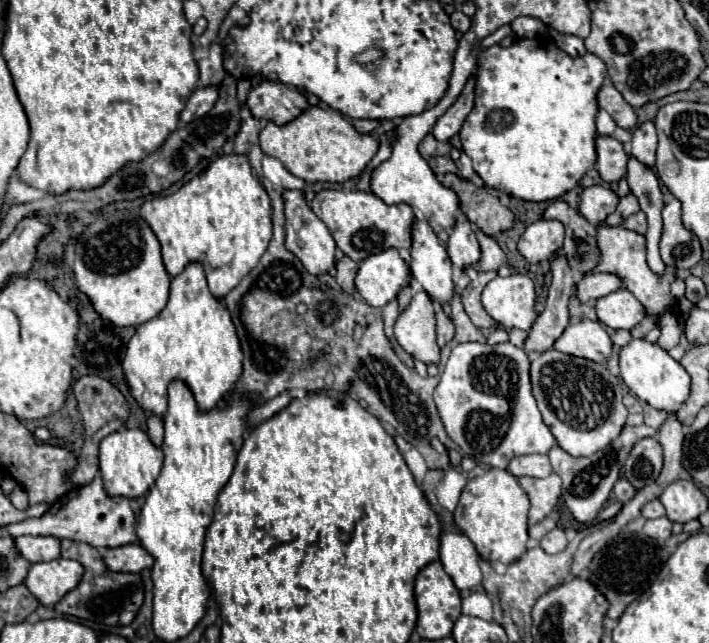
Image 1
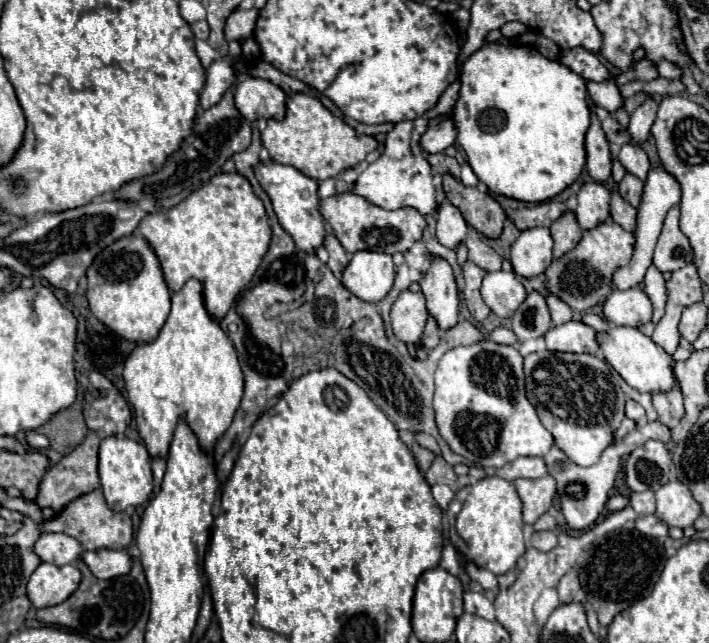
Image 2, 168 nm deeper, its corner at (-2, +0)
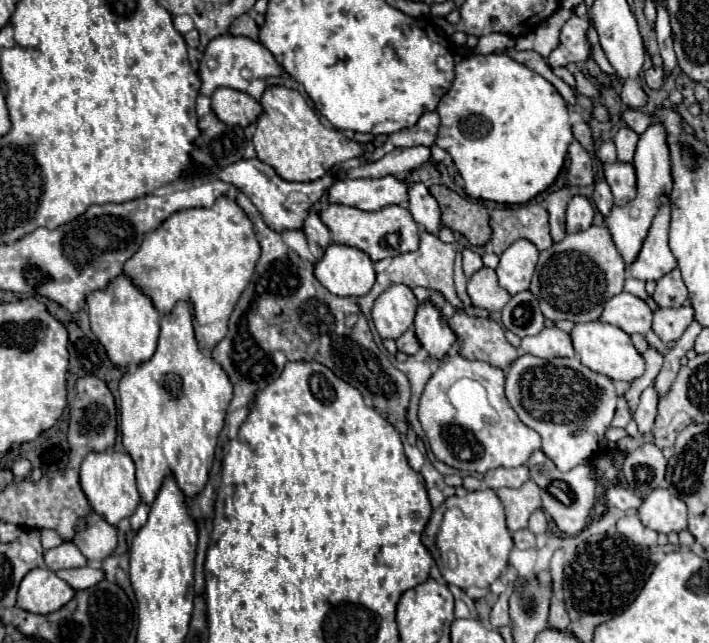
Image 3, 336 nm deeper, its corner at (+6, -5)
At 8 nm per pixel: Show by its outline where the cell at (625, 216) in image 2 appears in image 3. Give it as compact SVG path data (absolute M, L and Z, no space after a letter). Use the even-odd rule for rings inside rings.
M604 179L596 181L594 183L594 193L592 193L592 199L594 199L594 205L598 207L598 211L602 215L608 215L608 211L612 209L614 201L612 201L612 193L610 193L610 187Z

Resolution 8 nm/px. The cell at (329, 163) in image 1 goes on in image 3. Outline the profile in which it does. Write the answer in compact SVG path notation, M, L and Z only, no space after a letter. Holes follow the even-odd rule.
M270 85L260 97L262 115L256 121L256 133L252 143L258 159L270 165L284 181L316 181L338 163L354 157L362 157L362 147L350 141L342 131L328 127L320 121L306 99L284 85Z

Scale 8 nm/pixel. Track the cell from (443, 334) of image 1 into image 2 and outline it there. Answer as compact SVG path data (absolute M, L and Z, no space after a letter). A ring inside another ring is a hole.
M430 316L426 322L426 330L424 330L424 338L422 338L422 346L424 348L436 348L440 344L440 328L436 324L436 320Z

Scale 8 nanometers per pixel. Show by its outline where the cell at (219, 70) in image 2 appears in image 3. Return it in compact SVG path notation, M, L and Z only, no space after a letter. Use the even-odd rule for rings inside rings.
M220 35L216 39L212 39L204 51L204 57L200 61L200 81L202 81L202 87L200 87L200 93L202 95L212 95L214 89L218 87L230 87L230 89L238 89L238 91L246 91L246 87L250 85L252 79L244 79L242 77L242 69L250 69L252 71L252 79L258 79L258 77L286 77L290 81L290 87L298 89L298 83L292 81L284 69L278 65L278 61L274 59L274 55L258 41L252 41L248 37L242 37L242 35Z

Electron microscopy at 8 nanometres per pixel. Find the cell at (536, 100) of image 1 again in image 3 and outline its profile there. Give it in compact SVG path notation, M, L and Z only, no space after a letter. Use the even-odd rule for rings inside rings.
M504 53L462 57L458 59L456 69L458 75L452 81L450 91L440 99L440 105L436 107L436 113L440 117L436 145L452 157L464 181L464 191L468 197L508 205L528 203L554 183L564 165L568 145L574 139L564 99L552 83Z

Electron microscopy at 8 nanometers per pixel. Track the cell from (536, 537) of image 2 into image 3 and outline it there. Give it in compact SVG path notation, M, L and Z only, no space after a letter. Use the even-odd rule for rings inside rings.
M518 529L512 533L512 539L514 539L514 545L518 549L530 549L534 547L534 535L528 531L528 529Z

